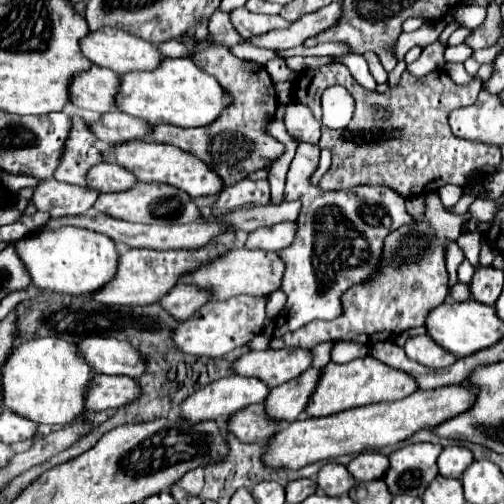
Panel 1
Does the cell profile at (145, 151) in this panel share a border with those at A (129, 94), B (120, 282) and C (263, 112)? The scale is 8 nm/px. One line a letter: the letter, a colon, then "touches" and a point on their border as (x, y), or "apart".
A: apart
B: apart
C: touches (192, 155)

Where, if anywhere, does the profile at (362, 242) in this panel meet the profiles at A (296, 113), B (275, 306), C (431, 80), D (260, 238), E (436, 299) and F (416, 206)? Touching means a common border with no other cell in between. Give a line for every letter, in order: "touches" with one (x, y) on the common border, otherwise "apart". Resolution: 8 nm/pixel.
A: touches (308, 142)
B: touches (286, 299)
C: touches (364, 184)
D: touches (292, 240)
E: touches (349, 287)
F: touches (407, 211)

